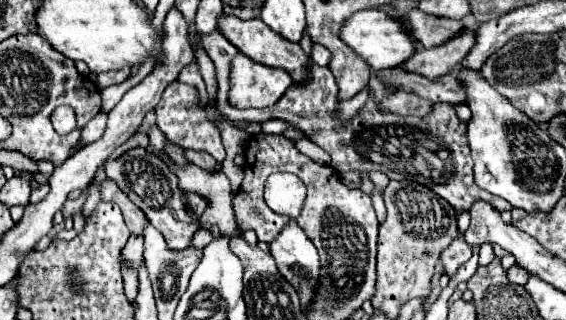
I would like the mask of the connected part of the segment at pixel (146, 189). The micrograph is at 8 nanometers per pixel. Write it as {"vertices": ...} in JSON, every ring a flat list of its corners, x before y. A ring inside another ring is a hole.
{"vertices":[[138,147,138,149,124,153,116,161,106,161,104,169,106,169,106,175,110,179,114,179,118,183,118,187,130,197,130,201,140,211,146,213,148,221,164,235,166,245,172,251,182,251,182,249,190,247,192,237,199,230,200,224,188,215,188,211,184,211,182,199,180,199,182,191,176,185,176,175,168,169,168,165,162,159,158,159]]}

